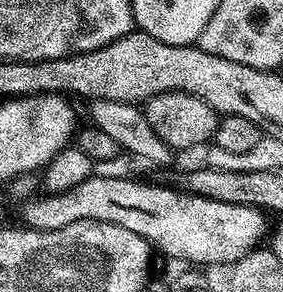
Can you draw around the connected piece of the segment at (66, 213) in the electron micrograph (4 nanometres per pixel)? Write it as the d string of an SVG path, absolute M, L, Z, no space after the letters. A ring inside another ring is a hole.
M91 175L89 179L66 193L45 195L44 200L34 198L25 205L26 221L31 228L39 232L60 230L60 226L68 226L81 220L99 220L112 222L116 226L124 226L124 230L132 230L132 234L140 234L155 249L158 248L166 256L174 260L187 260L190 266L206 266L202 264L226 264L233 266L244 254L254 251L267 239L267 213L252 205L232 205L231 202L218 202L210 198L194 196L177 187L161 188L158 184L141 184L138 180L125 180L122 176Z

